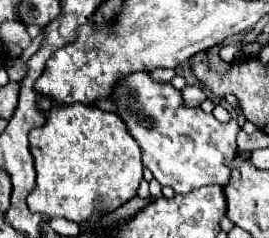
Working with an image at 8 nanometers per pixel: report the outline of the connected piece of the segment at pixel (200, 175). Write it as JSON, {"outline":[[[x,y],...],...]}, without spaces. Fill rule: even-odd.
{"outline":[[[145,71],[133,73],[121,83],[113,93],[113,101],[119,107],[119,117],[143,151],[143,165],[161,185],[169,185],[175,193],[189,193],[203,185],[229,181],[227,161],[237,155],[235,137],[241,129],[235,119],[219,123],[201,109],[185,107],[181,91],[171,83],[151,81]]]}

